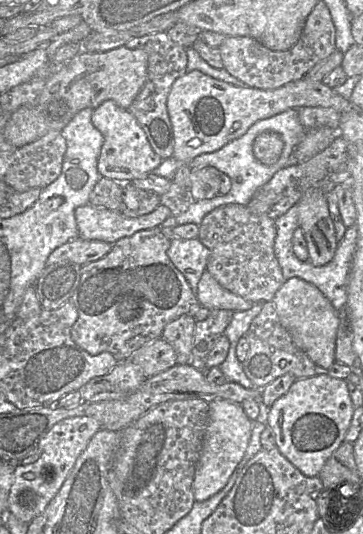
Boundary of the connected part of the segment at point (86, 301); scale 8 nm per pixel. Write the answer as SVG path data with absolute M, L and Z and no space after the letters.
M155 227L138 231L112 244L109 253L82 266L79 285L71 297L78 318L71 328L73 341L91 355L111 353L117 361L131 359L132 354L144 344L161 337L164 327L184 314L195 316L201 305L184 275L174 266L167 250L172 237Z

